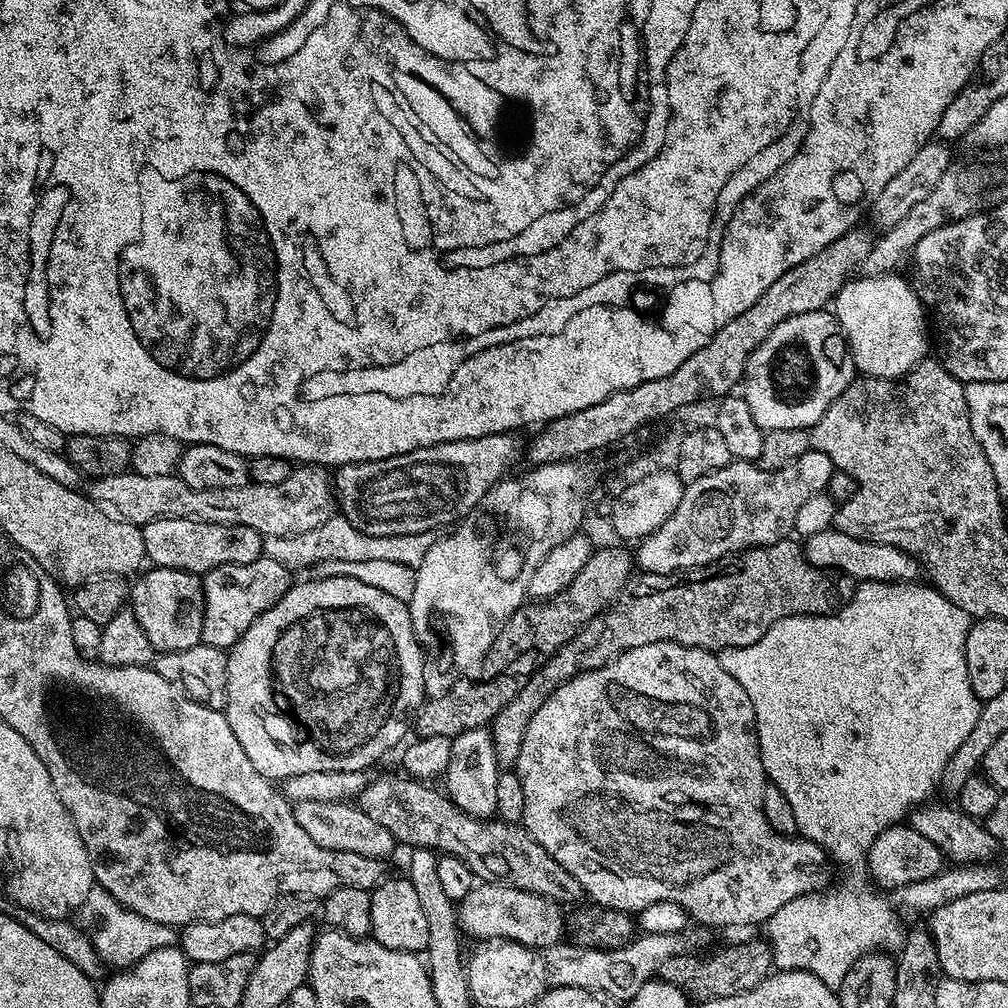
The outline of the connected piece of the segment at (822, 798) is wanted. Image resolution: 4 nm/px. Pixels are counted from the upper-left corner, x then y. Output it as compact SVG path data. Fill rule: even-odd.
M865 580L853 591L852 599L848 601L844 607L832 613L830 616L783 616L778 622L774 622L774 626L770 626L770 630L766 630L766 634L762 634L762 638L758 638L758 642L754 642L745 648L721 648L718 655L722 666L726 670L726 674L730 674L730 678L738 681L738 686L742 686L742 690L746 690L746 694L750 698L750 706L754 706L754 714L756 715L756 737L758 738L758 746L760 747L760 757L762 758L762 766L764 767L764 775L774 786L778 786L778 790L782 790L782 794L786 794L786 802L790 802L790 810L794 810L794 822L796 823L796 831L806 840L812 840L818 847L823 850L837 865L838 863L844 867L844 881L840 885L829 887L827 890L819 892L811 892L805 896L794 898L790 902L786 902L786 906L782 906L782 910L778 910L778 914L774 914L767 922L766 939L772 948L772 963L779 966L786 972L809 972L814 974L824 983L827 988L839 989L842 978L846 978L846 974L857 962L864 956L867 956L877 950L893 950L899 949L903 945L906 935L905 929L902 927L900 917L894 914L894 910L888 905L887 899L879 891L872 892L873 885L866 879L868 876L868 851L874 842L874 838L878 838L878 834L882 834L882 830L892 827L893 824L903 821L913 808L925 803L929 799L928 796L935 788L938 788L942 774L946 770L946 762L950 762L950 754L954 754L954 750L958 750L958 746L962 746L962 742L966 742L966 737L970 735L970 730L974 730L974 722L978 722L978 714L982 707L982 701L976 697L974 690L970 686L970 674L966 670L966 634L972 629L974 620L966 614L966 610L962 610L958 606L954 606L954 602L950 602L935 588L927 583L921 582L889 582L887 580Z

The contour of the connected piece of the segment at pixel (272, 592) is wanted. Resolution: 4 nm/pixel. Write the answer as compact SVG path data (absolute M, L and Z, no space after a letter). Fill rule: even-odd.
M263 555L245 564L227 564L203 573L204 613L201 641L215 648L231 649L250 630L250 626L286 594L290 586L290 569L280 561Z

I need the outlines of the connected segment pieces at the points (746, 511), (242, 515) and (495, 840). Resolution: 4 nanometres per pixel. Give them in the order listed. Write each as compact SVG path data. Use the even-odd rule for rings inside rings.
M810 450L802 454L802 458L790 462L790 466L782 466L782 470L767 472L754 462L733 460L731 464L722 466L722 470L714 470L697 480L689 480L682 494L682 502L678 502L678 510L674 510L674 514L670 514L670 518L666 518L658 530L643 537L635 545L635 563L641 573L662 574L665 577L671 572L681 573L689 568L701 568L704 564L712 564L715 560L725 559L737 552L761 548L791 537L798 509L814 494L827 489L832 471L832 463L826 454Z
M324 466L297 467L290 478L286 478L286 482L278 482L278 486L262 486L250 482L246 486L234 486L230 490L194 490L194 486L186 486L178 474L158 474L155 478L146 478L146 474L131 470L117 476L101 476L89 484L92 485L86 488L87 495L97 505L137 526L162 518L186 518L190 522L250 526L250 530L258 530L258 534L263 537L292 536L322 526L338 508L334 484L329 469Z
M399 775L380 776L377 780L376 777L369 779L368 785L360 791L358 807L366 814L370 814L374 822L386 826L386 830L390 830L392 837L401 845L408 844L407 846L412 848L430 848L437 854L457 856L462 858L462 862L466 862L466 866L470 866L477 881L489 884L509 884L511 888L533 892L561 906L576 906L585 899L586 893L578 882L578 878L574 878L574 874L570 874L566 866L554 862L554 858L550 858L550 854L546 854L546 850L542 850L542 846L538 846L534 837L520 824L507 824L505 820L499 818L480 820L477 816L466 814L453 806L451 800L439 787L436 789L436 786L431 783Z

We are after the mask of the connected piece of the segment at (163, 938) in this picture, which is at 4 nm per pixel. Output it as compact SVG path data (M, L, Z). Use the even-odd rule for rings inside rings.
M99 886L92 887L90 894L86 894L86 902L80 907L78 920L94 950L108 966L131 966L154 950L173 947L178 940L178 932L173 925L150 922L150 918L134 914Z

